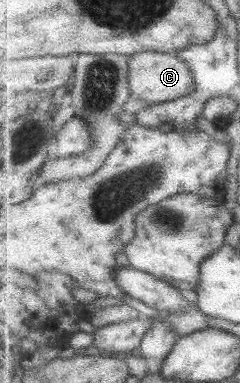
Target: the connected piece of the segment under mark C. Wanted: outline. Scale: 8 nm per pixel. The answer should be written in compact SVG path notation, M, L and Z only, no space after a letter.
M147 51L131 55L131 92L150 105L177 100L197 90L197 82L192 67L179 54Z

